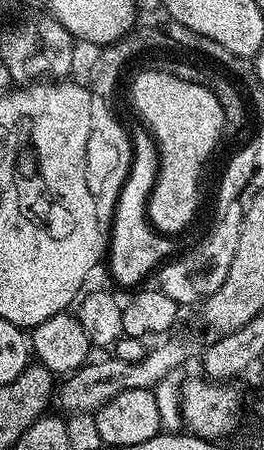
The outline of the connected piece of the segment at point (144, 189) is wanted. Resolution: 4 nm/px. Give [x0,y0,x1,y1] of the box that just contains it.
[109,128,170,287]

